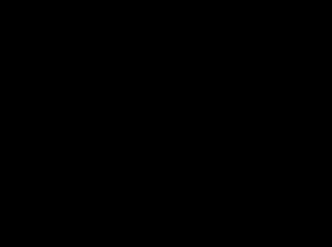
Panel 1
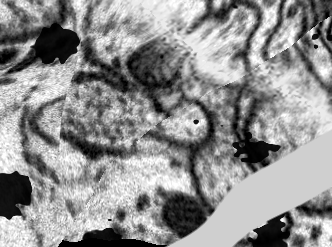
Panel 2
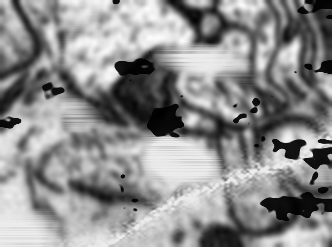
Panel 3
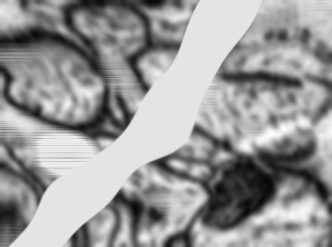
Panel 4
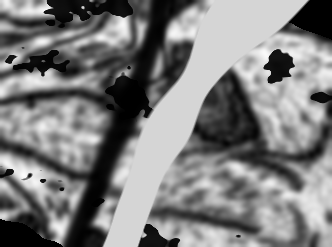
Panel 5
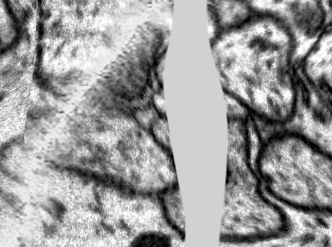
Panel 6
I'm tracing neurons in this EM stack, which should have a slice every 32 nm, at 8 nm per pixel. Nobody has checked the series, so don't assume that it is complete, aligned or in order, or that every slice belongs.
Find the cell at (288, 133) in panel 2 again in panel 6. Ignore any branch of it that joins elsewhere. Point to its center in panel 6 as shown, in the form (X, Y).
(299, 174)

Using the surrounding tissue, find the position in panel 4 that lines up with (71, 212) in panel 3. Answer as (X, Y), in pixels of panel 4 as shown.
(299, 59)

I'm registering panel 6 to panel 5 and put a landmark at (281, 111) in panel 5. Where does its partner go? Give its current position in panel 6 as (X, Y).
(76, 56)

